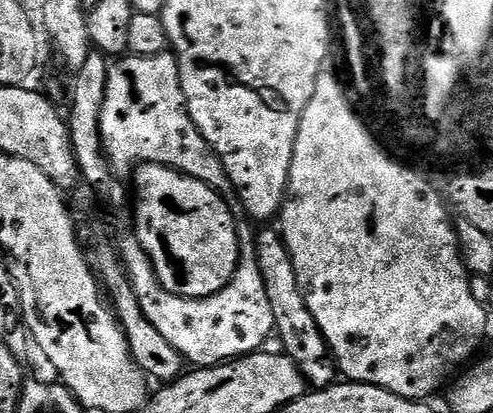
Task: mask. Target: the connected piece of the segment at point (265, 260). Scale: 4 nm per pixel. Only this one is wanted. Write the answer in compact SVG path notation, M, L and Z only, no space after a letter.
M260 230L255 237L257 261L261 265L261 277L265 281L265 293L269 293L269 309L273 309L273 321L277 328L277 339L283 342L282 350L301 369L308 388L333 387L337 382L337 368L331 350L327 348L327 338L321 333L309 305L305 305L303 290L299 288L297 273L289 257L287 242L278 230Z

